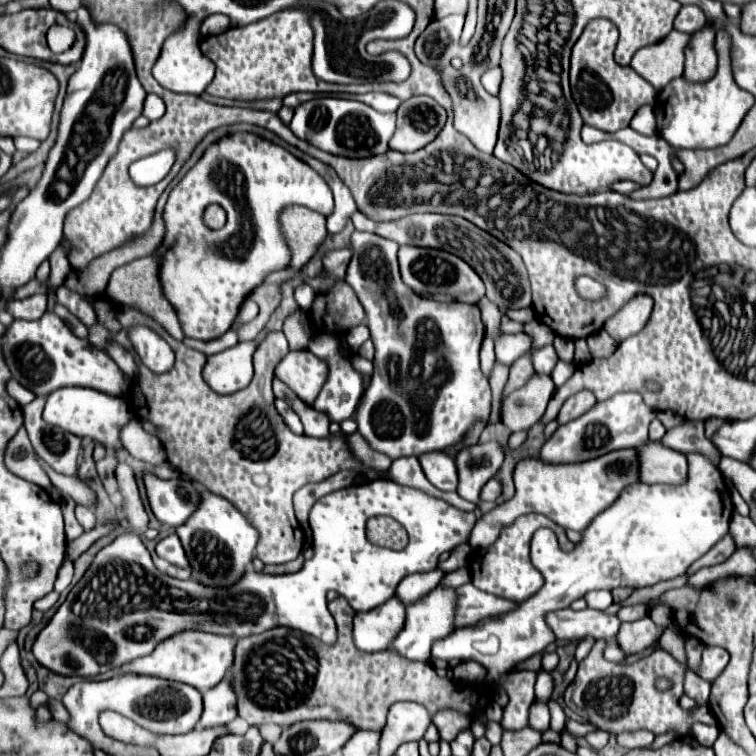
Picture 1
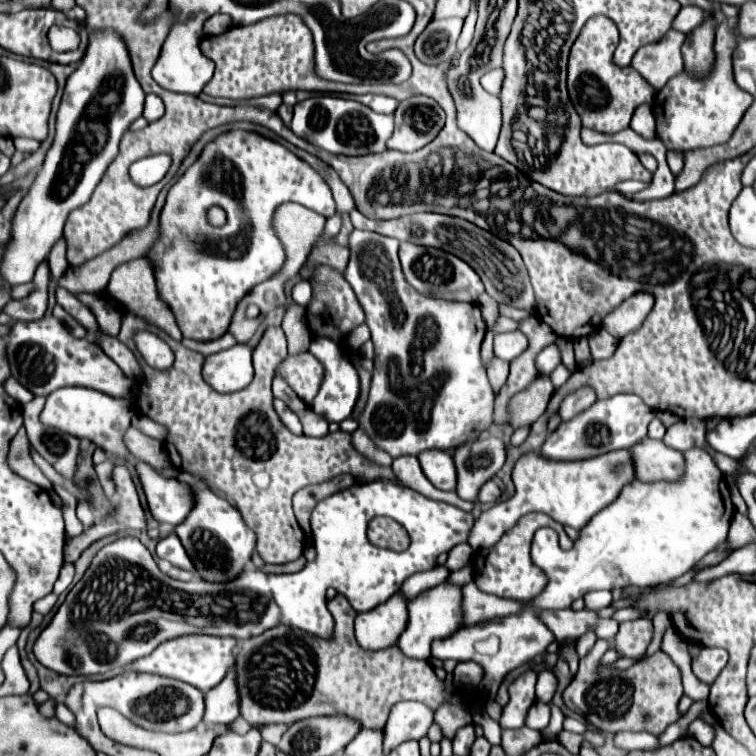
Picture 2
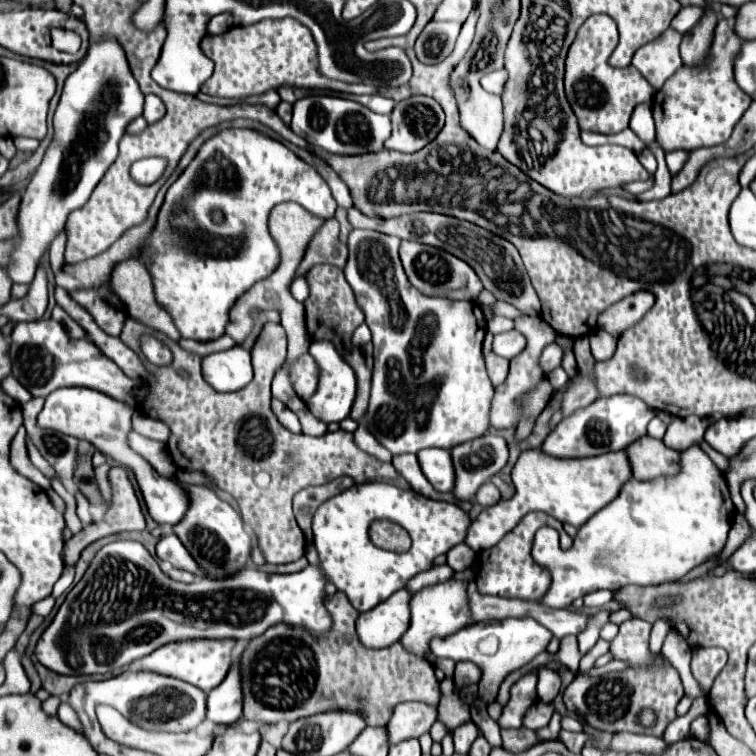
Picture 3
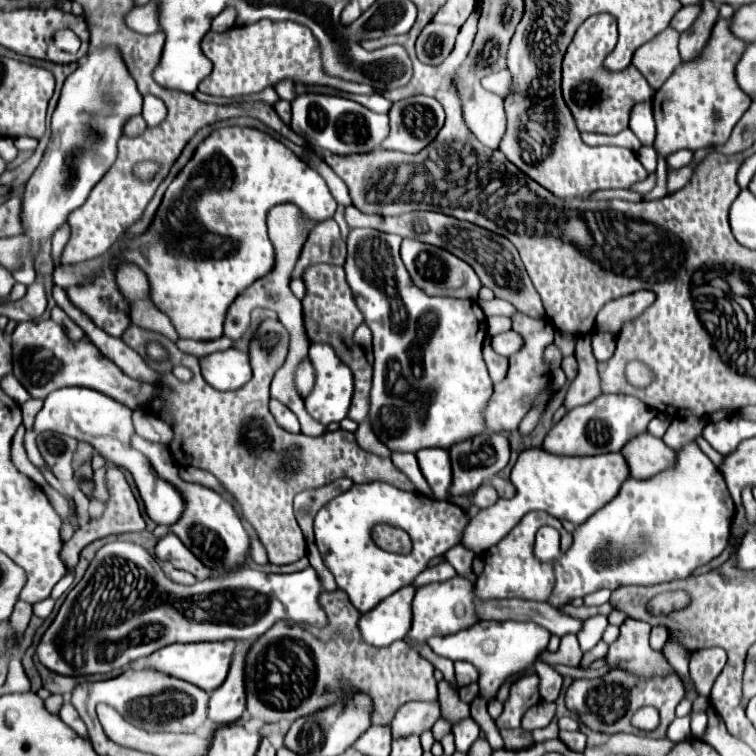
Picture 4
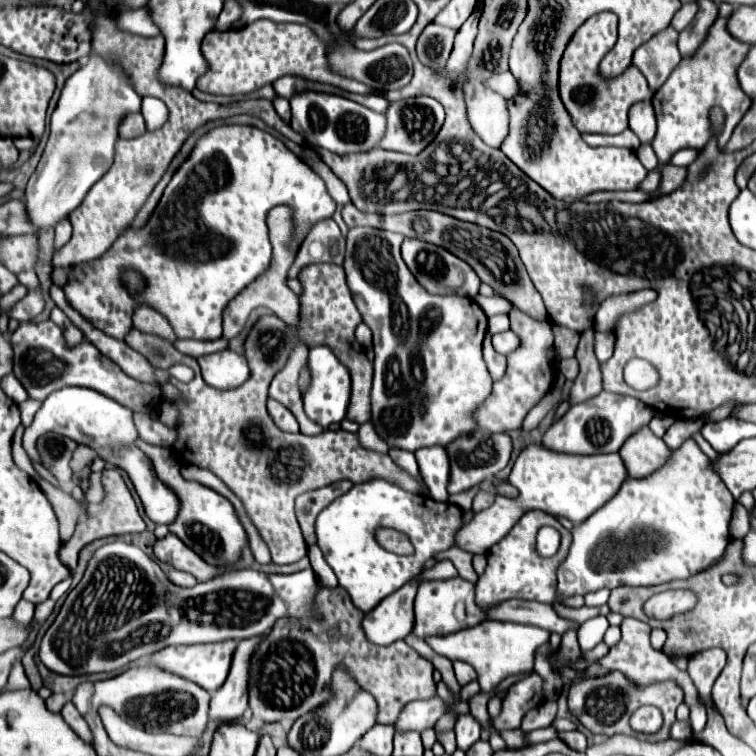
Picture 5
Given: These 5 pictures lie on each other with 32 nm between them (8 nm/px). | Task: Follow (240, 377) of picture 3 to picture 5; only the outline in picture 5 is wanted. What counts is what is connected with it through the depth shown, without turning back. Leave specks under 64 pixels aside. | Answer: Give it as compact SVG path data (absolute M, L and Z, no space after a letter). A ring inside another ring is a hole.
M222 350L216 354L200 356L198 364L202 368L202 378L208 386L230 390L244 384L250 376L246 358L232 350Z

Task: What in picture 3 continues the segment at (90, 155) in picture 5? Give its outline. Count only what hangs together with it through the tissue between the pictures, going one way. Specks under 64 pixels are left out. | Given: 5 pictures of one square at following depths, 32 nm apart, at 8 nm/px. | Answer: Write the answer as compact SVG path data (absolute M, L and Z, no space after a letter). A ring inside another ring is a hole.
M104 40L90 46L82 64L66 78L52 120L54 138L22 196L18 212L20 244L12 254L12 264L6 268L14 282L30 284L34 280L40 256L64 228L68 214L88 202L92 188L96 188L116 160L118 142L124 136L126 126L142 114L142 104L144 94L128 68L122 46L116 40Z

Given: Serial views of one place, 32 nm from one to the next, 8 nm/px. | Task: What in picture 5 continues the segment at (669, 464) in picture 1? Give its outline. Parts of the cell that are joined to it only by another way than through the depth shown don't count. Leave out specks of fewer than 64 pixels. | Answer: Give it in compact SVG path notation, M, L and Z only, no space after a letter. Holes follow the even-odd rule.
M640 428L632 440L624 442L624 448L618 452L628 468L628 476L644 478L656 472L670 456L670 448L662 438L654 436L650 428Z

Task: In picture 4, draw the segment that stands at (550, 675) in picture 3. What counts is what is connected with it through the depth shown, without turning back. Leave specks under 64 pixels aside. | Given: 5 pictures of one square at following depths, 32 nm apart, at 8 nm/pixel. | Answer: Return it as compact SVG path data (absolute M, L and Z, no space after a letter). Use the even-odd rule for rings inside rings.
M536 660L534 668L536 668L536 674L540 676L540 696L546 702L554 702L560 694L560 688L562 688L562 676L542 660Z

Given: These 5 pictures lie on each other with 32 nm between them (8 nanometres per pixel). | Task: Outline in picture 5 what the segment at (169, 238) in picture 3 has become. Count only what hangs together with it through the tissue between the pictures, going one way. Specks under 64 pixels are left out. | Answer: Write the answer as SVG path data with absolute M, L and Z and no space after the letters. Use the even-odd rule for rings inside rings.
M216 126L198 138L190 156L174 172L146 226L130 226L122 230L106 254L94 262L78 264L72 270L70 282L62 288L66 300L88 322L92 322L94 328L116 340L124 340L128 328L132 328L132 314L142 304L160 312L170 322L178 338L216 340L222 336L222 312L226 304L270 264L272 244L268 240L266 216L280 204L296 210L296 244L304 240L310 226L322 218L330 218L336 210L334 200L326 192L324 180L278 138L254 126ZM126 270L134 270L144 278L144 288L134 296L126 288L120 288L120 272Z

